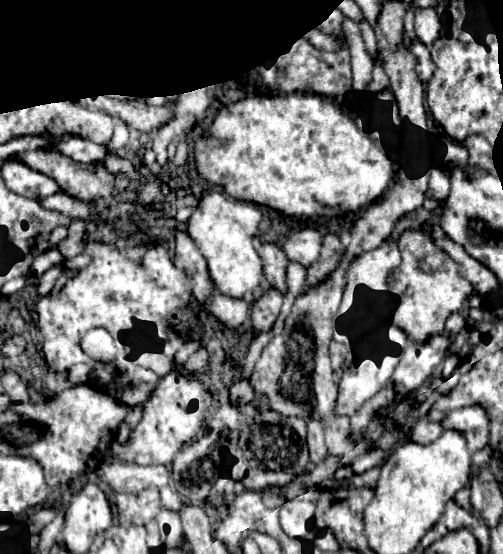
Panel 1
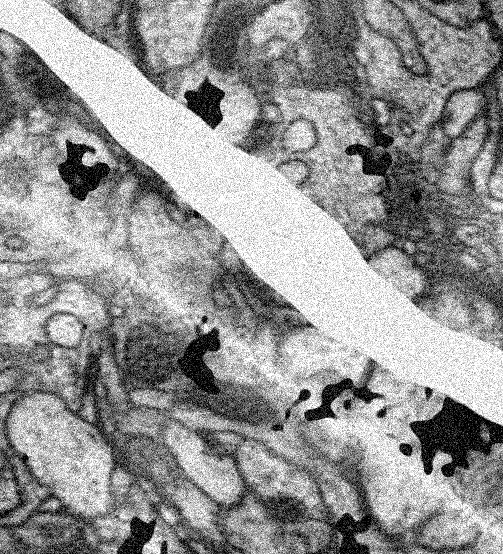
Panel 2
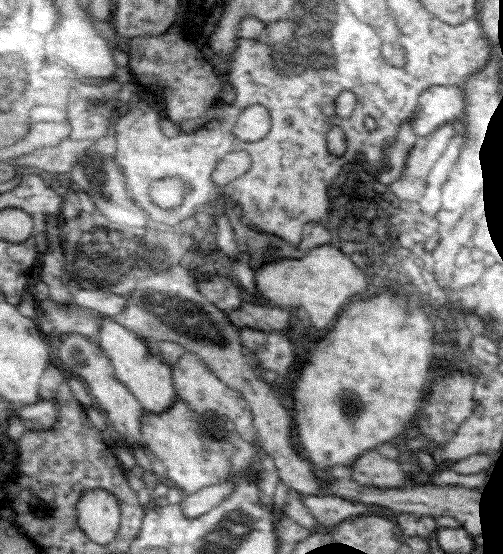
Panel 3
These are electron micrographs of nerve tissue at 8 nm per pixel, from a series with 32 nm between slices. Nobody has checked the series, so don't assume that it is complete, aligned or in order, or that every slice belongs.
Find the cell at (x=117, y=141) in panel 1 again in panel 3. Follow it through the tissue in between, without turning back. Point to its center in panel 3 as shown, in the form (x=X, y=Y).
(x=449, y=218)

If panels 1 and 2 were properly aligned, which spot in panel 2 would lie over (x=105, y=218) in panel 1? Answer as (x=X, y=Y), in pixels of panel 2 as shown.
(x=416, y=174)

